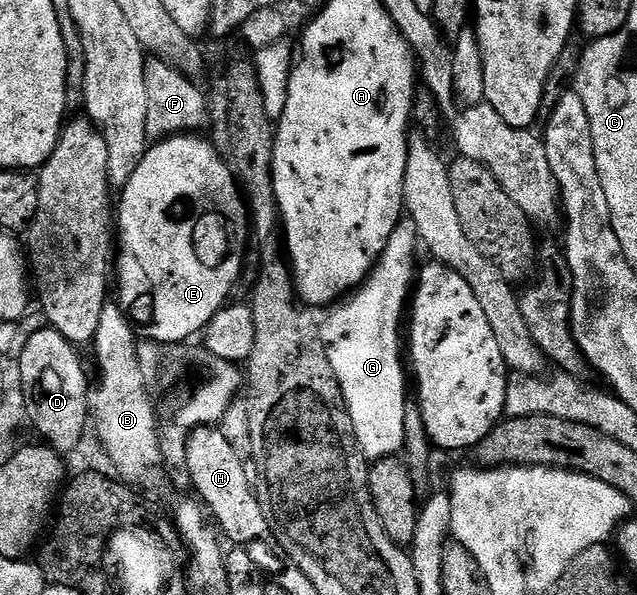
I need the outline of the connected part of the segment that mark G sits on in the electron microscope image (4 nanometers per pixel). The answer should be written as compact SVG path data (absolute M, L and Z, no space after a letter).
M408 216L403 217L392 236L388 236L388 244L370 271L370 277L320 326L328 364L332 366L332 372L336 372L346 411L350 413L354 439L362 457L367 460L395 457L406 444L404 420L408 409L408 374L402 371L404 352L398 348L398 325L401 322L403 325L404 309L416 282L414 253L417 250L420 250L420 239L416 224Z

